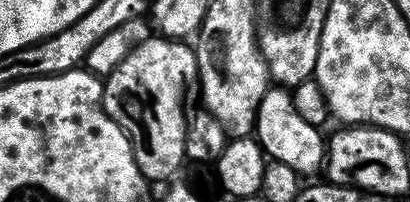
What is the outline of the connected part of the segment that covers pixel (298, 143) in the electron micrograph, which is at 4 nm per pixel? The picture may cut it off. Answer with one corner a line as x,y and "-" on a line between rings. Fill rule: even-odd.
270,88
262,96
262,104
256,113
254,137
269,159
290,164
297,175
312,174
326,162
326,138
317,127
306,124
292,103
292,95
284,88

